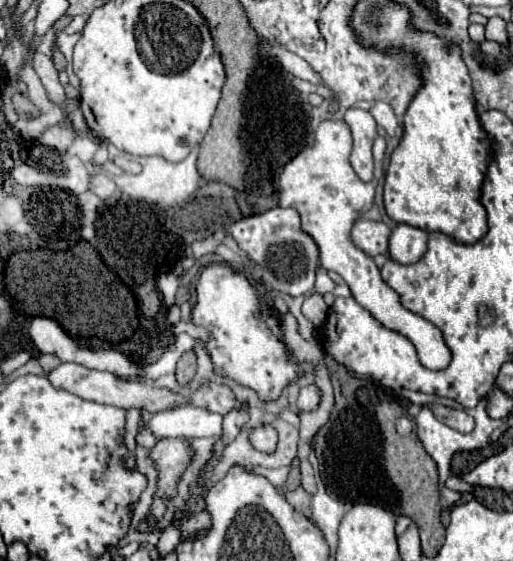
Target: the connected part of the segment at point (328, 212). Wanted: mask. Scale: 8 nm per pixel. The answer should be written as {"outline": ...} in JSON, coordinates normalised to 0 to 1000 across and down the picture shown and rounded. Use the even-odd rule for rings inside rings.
{"outline":[[[630,216],[614,237],[614,255],[591,266],[563,287],[544,312],[544,365],[571,369],[587,383],[591,412],[602,415],[626,451],[626,472],[661,487],[684,515],[688,533],[712,547],[750,586],[789,597],[813,622],[817,643],[844,661],[867,658],[879,647],[879,626],[867,615],[864,594],[813,558],[782,544],[778,526],[743,497],[731,465],[684,433],[684,405],[700,383],[723,373],[739,312],[712,326],[696,316],[680,287],[688,248],[673,216]]]}

